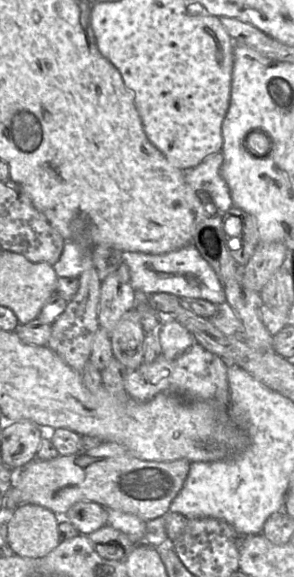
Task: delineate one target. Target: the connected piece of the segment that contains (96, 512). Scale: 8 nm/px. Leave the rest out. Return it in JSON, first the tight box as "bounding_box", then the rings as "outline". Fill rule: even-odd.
{"bounding_box":[64,500,108,535],"outline":[[[87,500],[74,503],[64,517],[84,535],[89,535],[108,522],[107,509],[97,502]]]}

